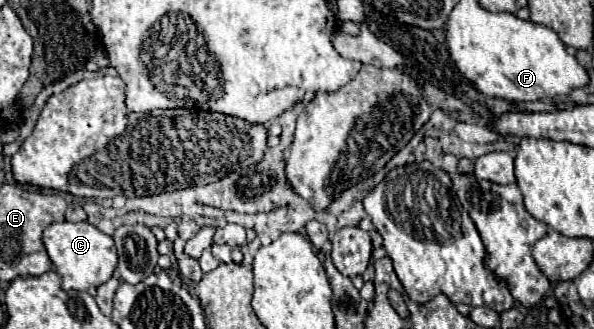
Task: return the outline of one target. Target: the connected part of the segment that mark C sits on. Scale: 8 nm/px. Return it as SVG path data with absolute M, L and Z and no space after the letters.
M51 223L43 231L43 245L47 249L47 255L51 263L55 265L55 271L61 275L63 283L61 287L65 291L91 291L93 287L103 285L117 267L117 251L113 245L113 239L105 233L101 233L91 223Z

